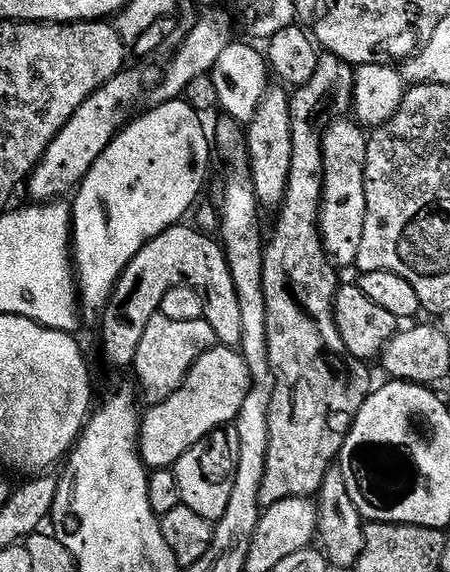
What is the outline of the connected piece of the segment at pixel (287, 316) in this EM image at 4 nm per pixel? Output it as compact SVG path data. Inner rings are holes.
M323 52L320 53L317 72L313 80L309 80L304 86L298 87L291 94L291 123L293 124L293 164L289 168L289 184L287 185L287 195L283 197L283 205L278 211L279 219L275 222L275 231L271 238L266 239L263 248L263 288L265 290L265 328L267 329L267 362L271 365L271 403L269 404L269 452L265 456L265 480L261 480L261 496L259 497L260 507L266 508L277 504L281 500L290 498L311 498L318 495L321 484L325 480L325 472L329 472L331 467L336 465L341 448L345 444L347 434L351 430L353 420L365 404L365 400L371 395L373 383L371 374L367 371L368 363L352 356L345 348L345 340L341 340L341 332L337 332L335 323L335 294L341 285L339 279L340 271L337 269L331 257L325 252L323 247L323 237L319 231L319 205L323 202L323 137L325 132L334 122L340 118L346 118L352 113L355 101L355 72L356 67L350 66L345 60L337 56Z

